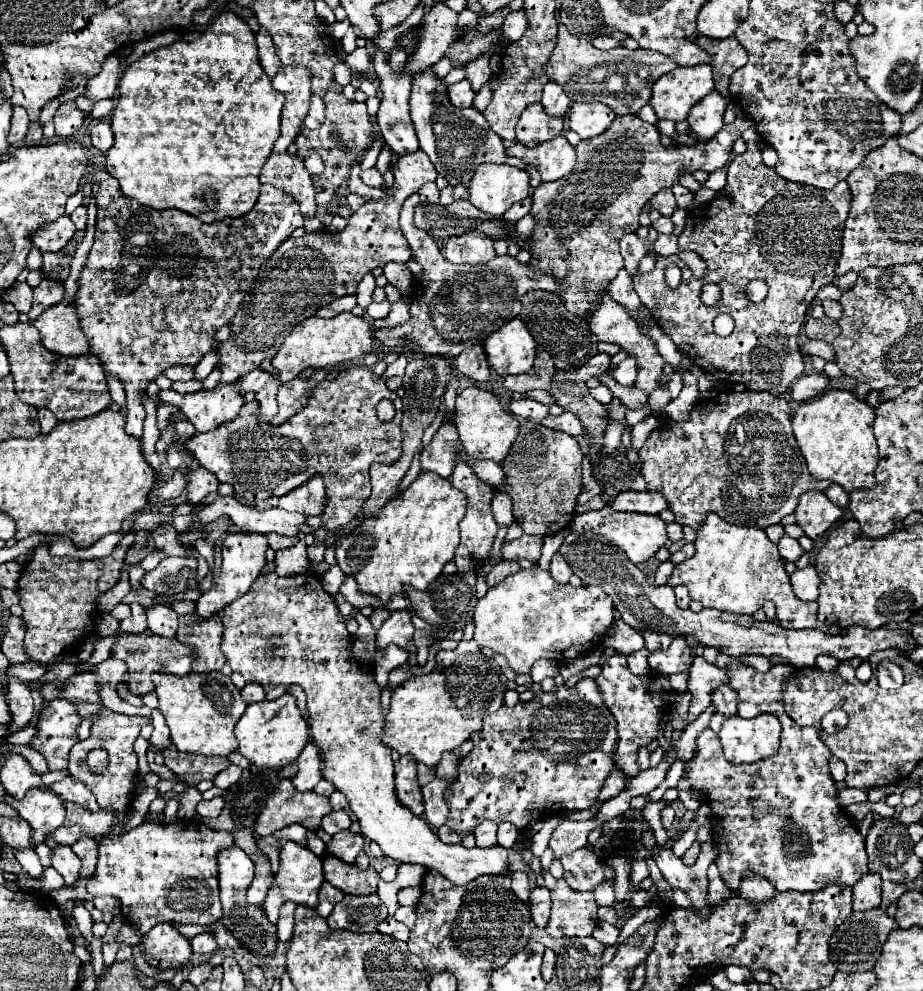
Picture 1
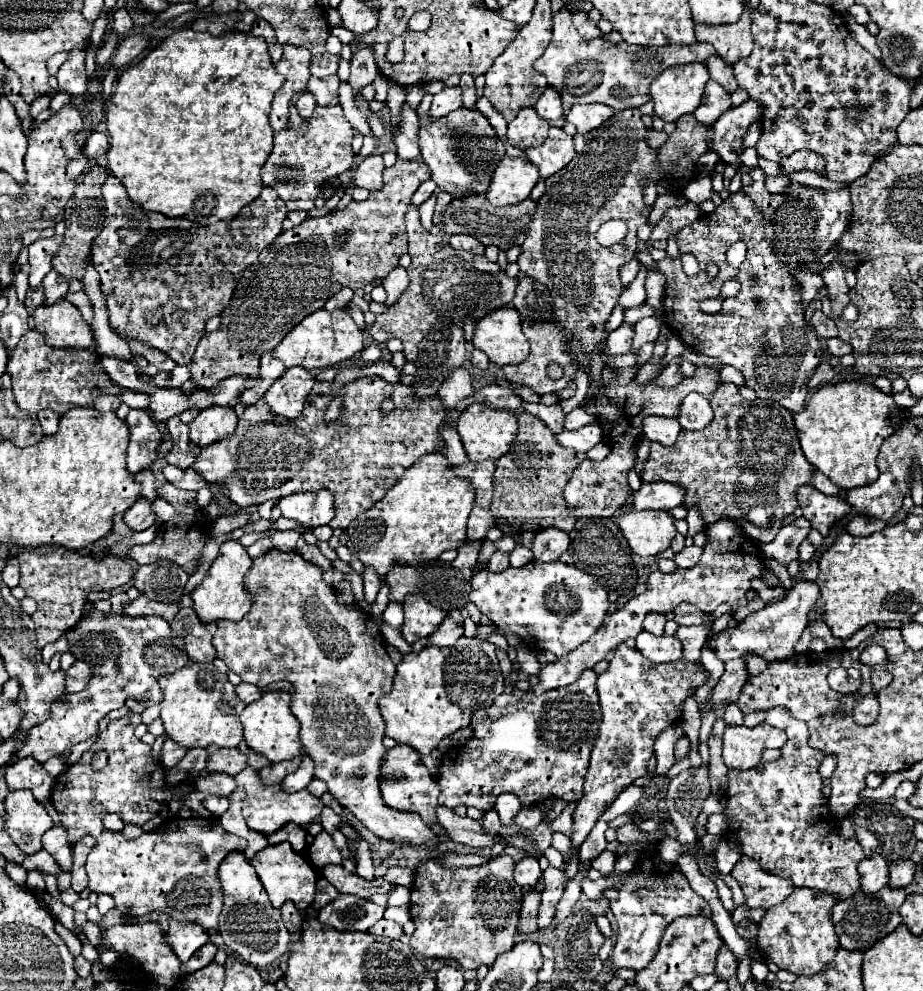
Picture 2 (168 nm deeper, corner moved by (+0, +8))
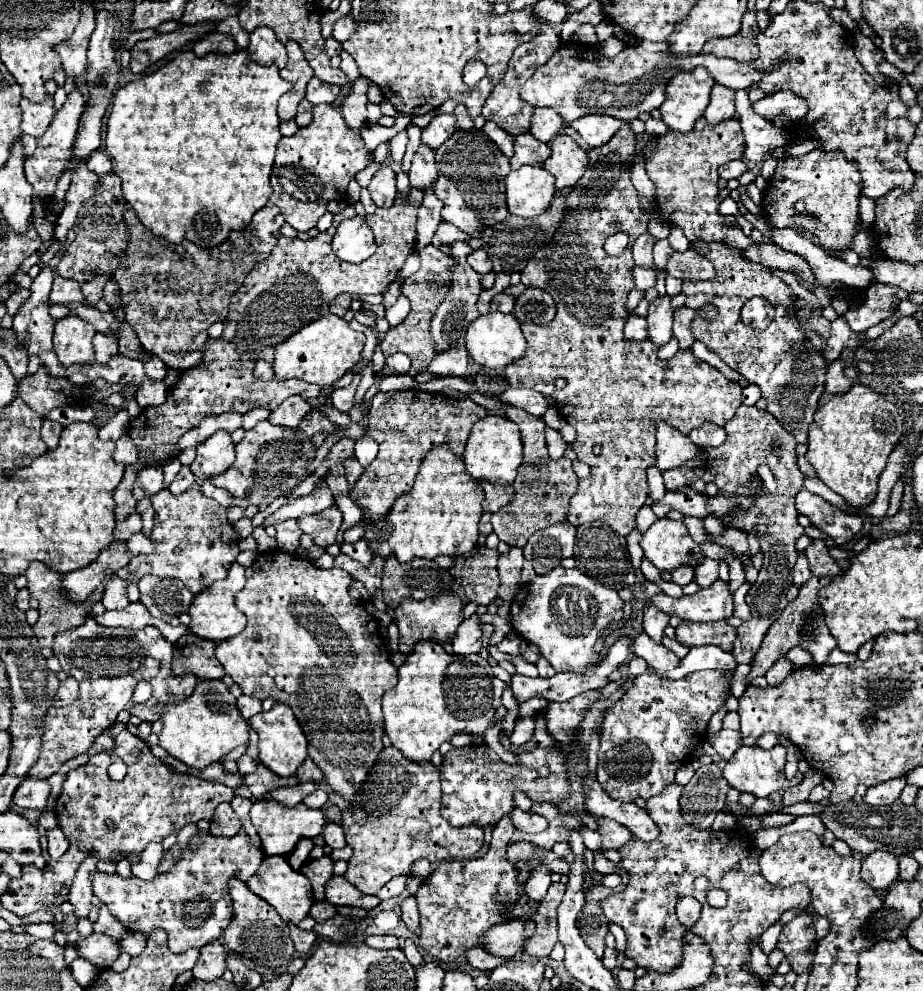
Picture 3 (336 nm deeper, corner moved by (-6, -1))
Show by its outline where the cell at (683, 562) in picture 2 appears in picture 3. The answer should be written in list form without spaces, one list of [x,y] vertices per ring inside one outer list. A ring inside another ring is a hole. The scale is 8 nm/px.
[[[705,559],[705,563],[701,563],[701,567],[695,569],[695,583],[699,587],[709,587],[717,577],[719,577],[719,563],[713,559]]]

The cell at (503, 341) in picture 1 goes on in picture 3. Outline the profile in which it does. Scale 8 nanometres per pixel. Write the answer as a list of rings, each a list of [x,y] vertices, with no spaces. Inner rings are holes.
[[[489,313],[477,317],[467,327],[467,351],[479,365],[501,373],[509,363],[515,363],[525,357],[525,337],[521,333],[519,321],[513,315],[505,313]]]

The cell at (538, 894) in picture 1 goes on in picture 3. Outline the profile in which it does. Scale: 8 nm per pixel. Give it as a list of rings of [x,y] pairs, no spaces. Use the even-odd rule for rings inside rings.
[[[515,919],[505,927],[489,931],[489,953],[497,957],[515,957],[525,947],[525,925],[529,919]]]

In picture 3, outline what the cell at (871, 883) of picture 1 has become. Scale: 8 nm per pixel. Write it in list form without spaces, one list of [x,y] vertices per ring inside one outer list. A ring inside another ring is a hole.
[[[873,851],[863,859],[861,879],[877,891],[887,891],[899,877],[897,859],[885,851]]]

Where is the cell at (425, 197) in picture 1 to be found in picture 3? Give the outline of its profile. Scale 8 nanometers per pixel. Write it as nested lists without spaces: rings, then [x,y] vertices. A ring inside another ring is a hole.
[[[427,193],[423,197],[423,203],[417,213],[417,249],[431,243],[437,225],[441,223],[441,199],[437,199],[433,193]]]

